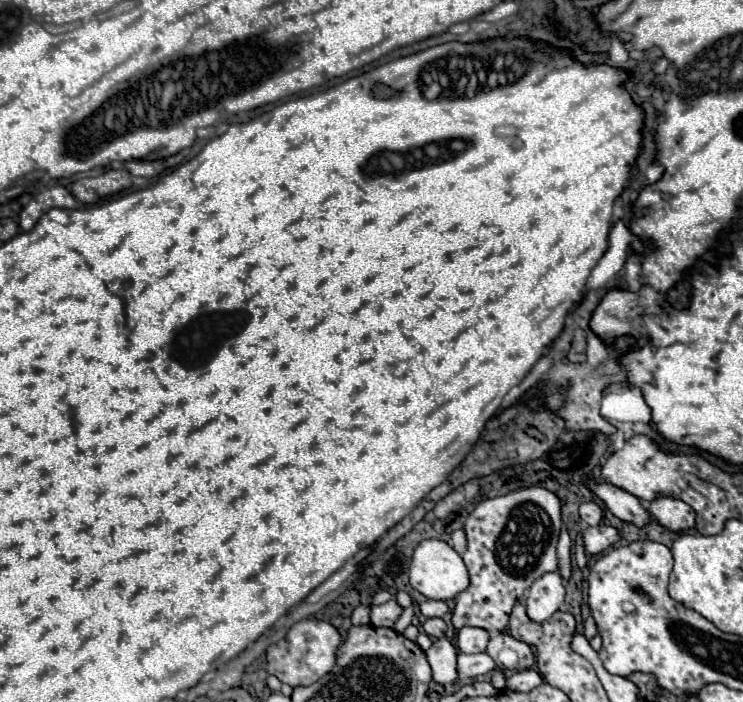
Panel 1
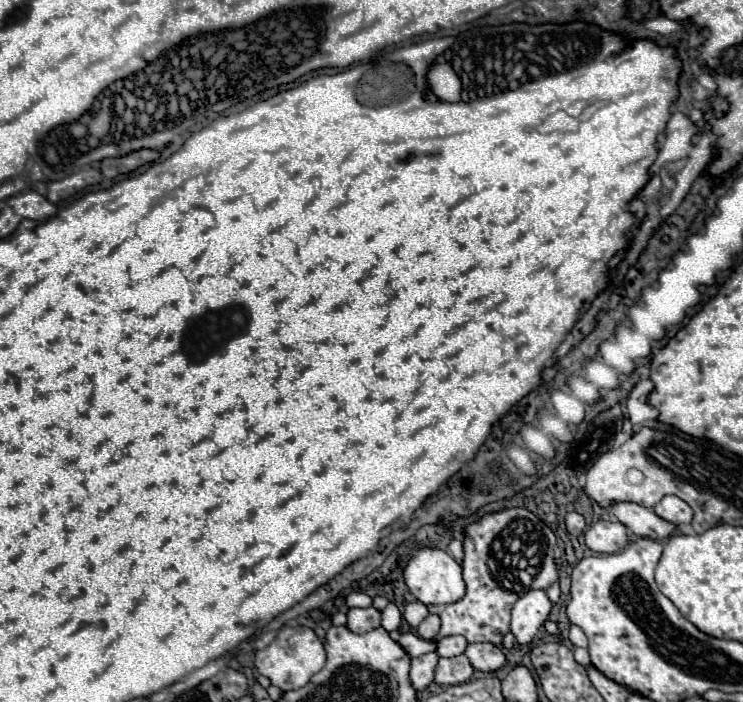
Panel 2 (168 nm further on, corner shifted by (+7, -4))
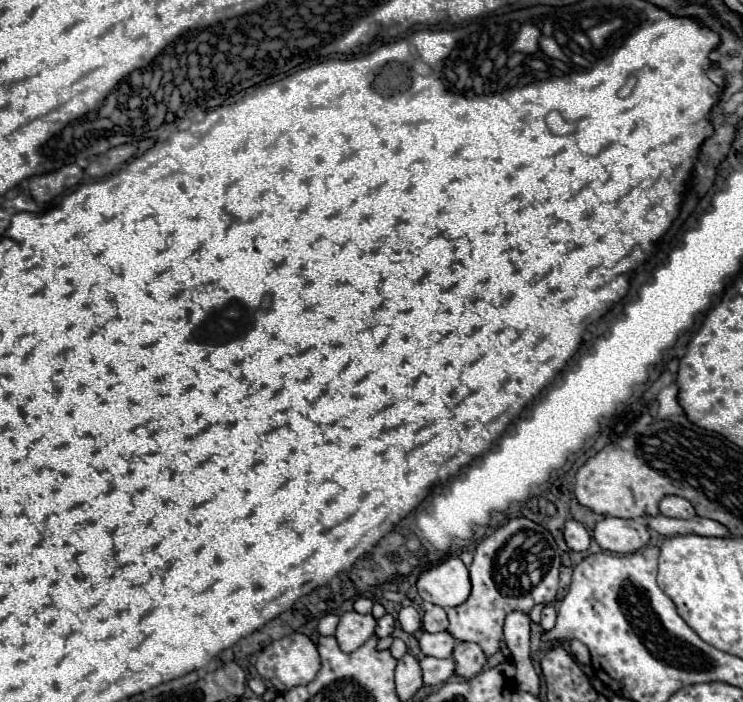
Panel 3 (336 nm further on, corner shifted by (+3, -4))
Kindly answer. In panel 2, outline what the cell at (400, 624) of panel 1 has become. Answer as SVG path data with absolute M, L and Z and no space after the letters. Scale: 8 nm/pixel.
M389 604L383 612L381 612L381 616L383 616L383 622L381 622L381 626L387 630L387 632L391 632L391 630L397 630L399 628L399 624L401 624L401 612L399 612L399 608L395 606L395 604Z

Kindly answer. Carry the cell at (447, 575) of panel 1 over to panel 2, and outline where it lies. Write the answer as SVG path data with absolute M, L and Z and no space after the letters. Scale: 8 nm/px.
M421 548L417 550L417 554L407 562L405 570L403 570L403 578L407 588L411 590L411 594L423 602L423 604L451 604L457 602L465 596L465 582L461 578L461 566L443 550L437 548Z

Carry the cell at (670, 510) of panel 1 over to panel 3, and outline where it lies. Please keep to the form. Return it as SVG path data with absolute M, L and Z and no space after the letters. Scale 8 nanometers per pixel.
M665 496L659 502L659 510L663 516L669 516L669 518L693 518L695 516L693 506L681 496Z

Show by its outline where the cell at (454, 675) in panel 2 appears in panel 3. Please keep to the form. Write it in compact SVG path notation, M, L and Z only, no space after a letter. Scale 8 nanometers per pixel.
M423 658L421 662L421 674L423 674L423 684L427 686L439 686L453 678L453 660L439 660L439 658Z

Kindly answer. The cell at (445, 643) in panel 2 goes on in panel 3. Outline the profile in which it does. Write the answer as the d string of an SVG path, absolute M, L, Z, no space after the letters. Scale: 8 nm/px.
M423 632L423 636L419 638L419 648L425 656L449 658L453 646L455 646L455 640L449 638L449 632L441 632L441 634Z

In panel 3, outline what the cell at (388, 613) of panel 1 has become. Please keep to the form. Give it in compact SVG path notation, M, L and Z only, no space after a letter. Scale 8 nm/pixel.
M345 612L339 620L335 638L343 652L357 650L365 640L369 640L375 632L375 618L371 614L359 614L359 612Z

